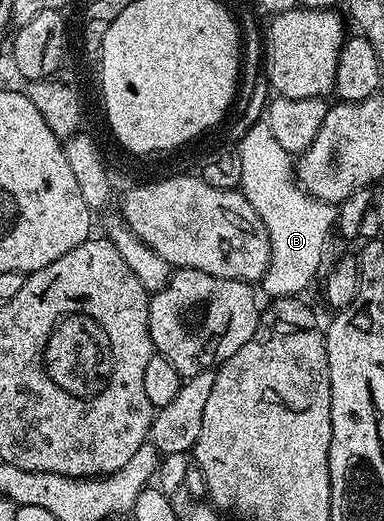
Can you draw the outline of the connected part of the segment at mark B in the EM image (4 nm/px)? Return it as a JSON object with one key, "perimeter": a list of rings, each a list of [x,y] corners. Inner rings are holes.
{"perimeter":[[[265,120],[253,123],[244,132],[243,139],[237,145],[237,152],[241,156],[241,192],[249,200],[249,204],[253,204],[257,216],[261,216],[271,241],[271,265],[261,279],[261,287],[271,300],[302,295],[302,290],[314,280],[315,273],[323,262],[323,245],[327,242],[327,233],[330,230],[332,233],[337,222],[336,207],[313,197],[299,185],[297,166],[292,155],[281,148],[281,144],[277,144],[277,136],[273,136]]]}

